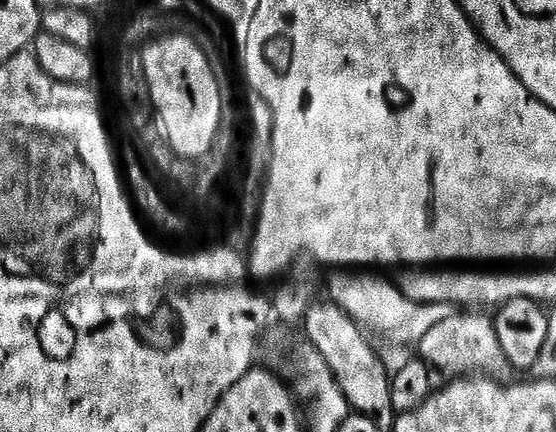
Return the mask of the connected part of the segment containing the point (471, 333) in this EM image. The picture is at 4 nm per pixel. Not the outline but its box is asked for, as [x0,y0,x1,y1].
[417,313,505,377]

